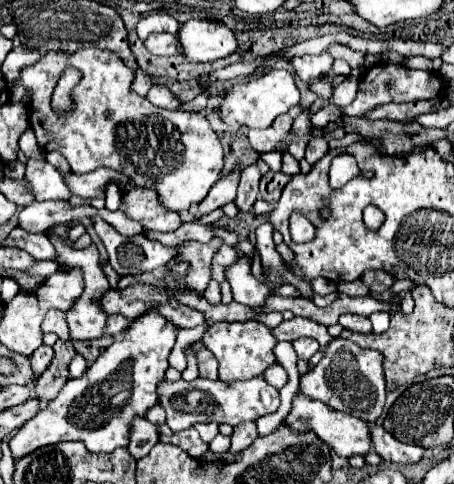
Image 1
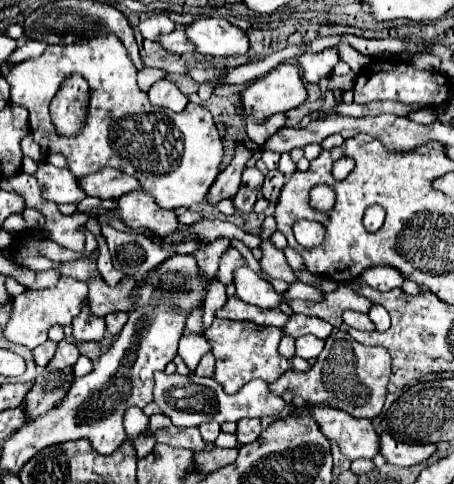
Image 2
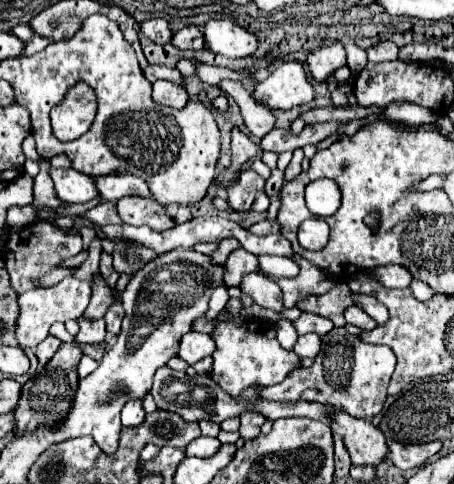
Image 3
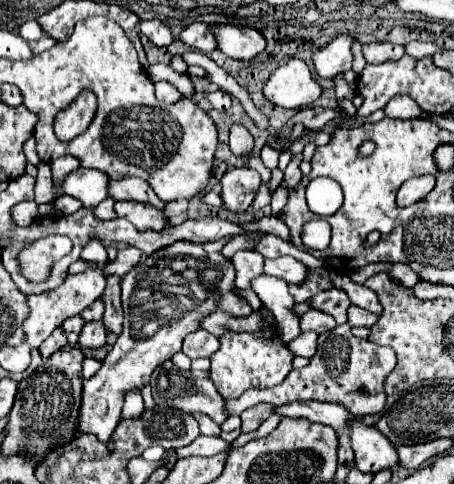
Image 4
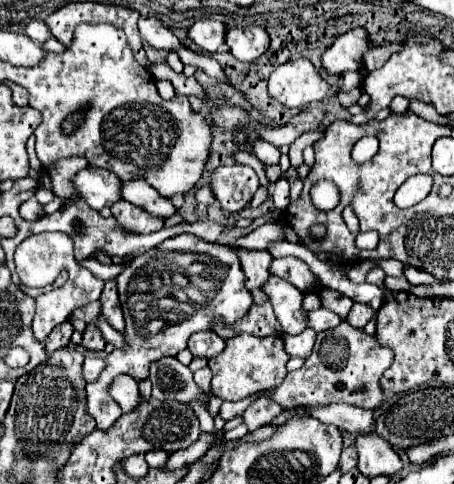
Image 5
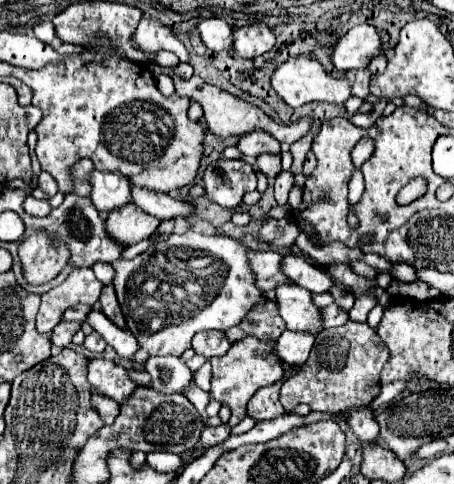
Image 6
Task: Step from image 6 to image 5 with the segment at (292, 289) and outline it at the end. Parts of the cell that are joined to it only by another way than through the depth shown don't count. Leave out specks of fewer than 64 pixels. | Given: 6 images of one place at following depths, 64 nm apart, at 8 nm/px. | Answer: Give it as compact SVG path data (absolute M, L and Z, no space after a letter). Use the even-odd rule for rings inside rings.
M272 276L272 280L264 284L262 292L268 296L284 334L294 336L306 330L308 318L306 318L306 310L302 310L304 294L298 288L294 288L290 282L278 276Z

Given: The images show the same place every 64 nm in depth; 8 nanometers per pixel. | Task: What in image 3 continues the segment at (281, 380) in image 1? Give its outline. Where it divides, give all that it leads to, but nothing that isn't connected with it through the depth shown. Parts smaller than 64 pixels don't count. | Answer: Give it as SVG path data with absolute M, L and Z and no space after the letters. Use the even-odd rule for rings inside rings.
M334 328L322 338L322 350L310 368L292 370L280 384L260 390L264 400L306 400L334 406L348 412L354 418L376 416L384 402L390 376L394 372L396 358L388 346L364 344L360 338L352 336L346 328Z

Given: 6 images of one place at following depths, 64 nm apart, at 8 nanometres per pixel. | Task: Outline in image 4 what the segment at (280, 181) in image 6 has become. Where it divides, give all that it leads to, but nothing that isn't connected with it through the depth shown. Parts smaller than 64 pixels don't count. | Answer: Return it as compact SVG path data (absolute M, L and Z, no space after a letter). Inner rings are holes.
M280 186L274 194L272 194L272 204L270 204L270 208L272 208L272 214L280 214L282 212L282 208L286 206L286 200L288 200L288 194L286 194L286 188L284 186Z

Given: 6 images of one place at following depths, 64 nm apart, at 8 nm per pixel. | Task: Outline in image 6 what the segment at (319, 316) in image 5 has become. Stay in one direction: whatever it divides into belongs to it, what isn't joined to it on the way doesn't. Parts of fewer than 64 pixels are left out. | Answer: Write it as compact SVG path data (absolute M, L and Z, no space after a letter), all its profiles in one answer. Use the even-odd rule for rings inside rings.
M330 304L326 308L322 308L320 312L324 312L322 316L322 326L324 328L332 328L332 326L342 326L348 322L348 314L342 312L336 304Z

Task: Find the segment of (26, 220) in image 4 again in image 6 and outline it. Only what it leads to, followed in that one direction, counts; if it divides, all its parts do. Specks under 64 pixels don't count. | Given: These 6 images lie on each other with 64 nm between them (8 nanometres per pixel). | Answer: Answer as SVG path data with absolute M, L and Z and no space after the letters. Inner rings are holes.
M28 196L24 200L24 212L30 216L46 216L50 212L50 202L48 200L36 200L34 196Z

